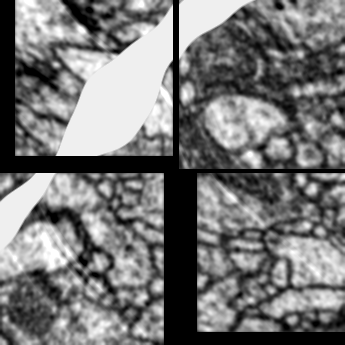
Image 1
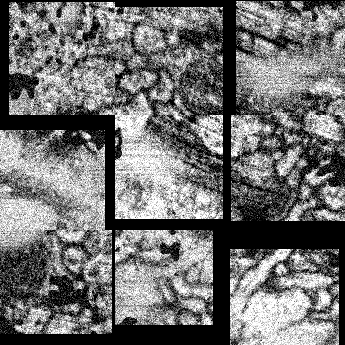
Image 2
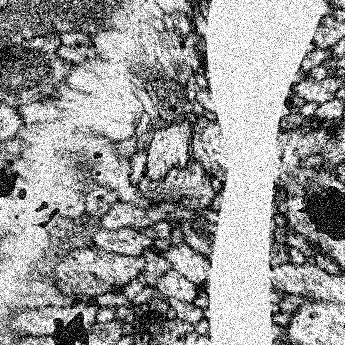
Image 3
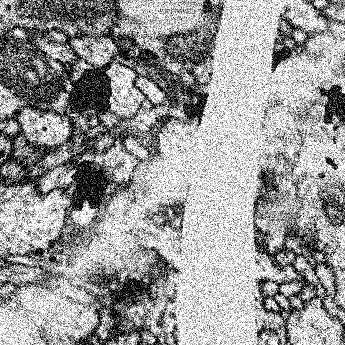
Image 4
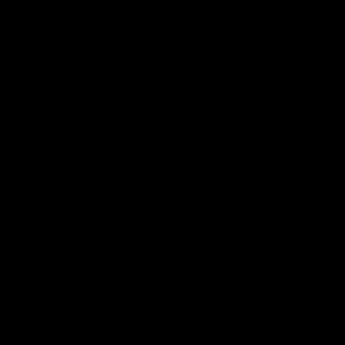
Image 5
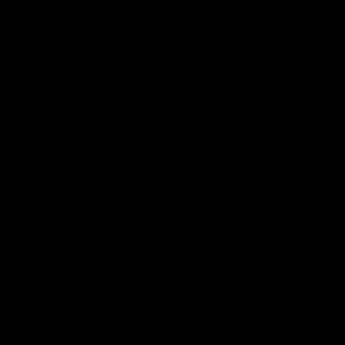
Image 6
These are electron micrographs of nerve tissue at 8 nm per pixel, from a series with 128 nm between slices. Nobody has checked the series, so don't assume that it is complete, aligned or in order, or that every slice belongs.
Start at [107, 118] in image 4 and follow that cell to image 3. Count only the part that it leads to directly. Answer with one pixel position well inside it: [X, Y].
[111, 170]

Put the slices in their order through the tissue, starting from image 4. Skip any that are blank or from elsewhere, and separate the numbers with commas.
4, 3, 2, 1

